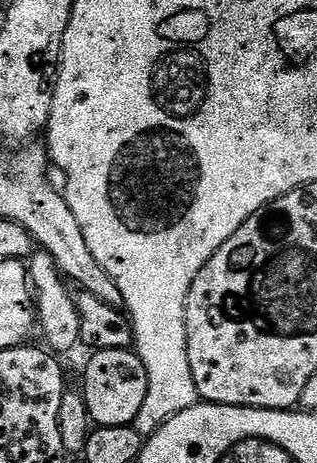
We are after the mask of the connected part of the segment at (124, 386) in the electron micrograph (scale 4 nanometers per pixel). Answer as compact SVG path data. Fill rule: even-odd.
M130 348L98 350L91 356L94 357L86 364L86 392L84 391L89 419L99 428L133 425L134 419L140 414L140 406L144 406L144 398L148 398L148 370L144 370L144 362L138 357L137 351Z

